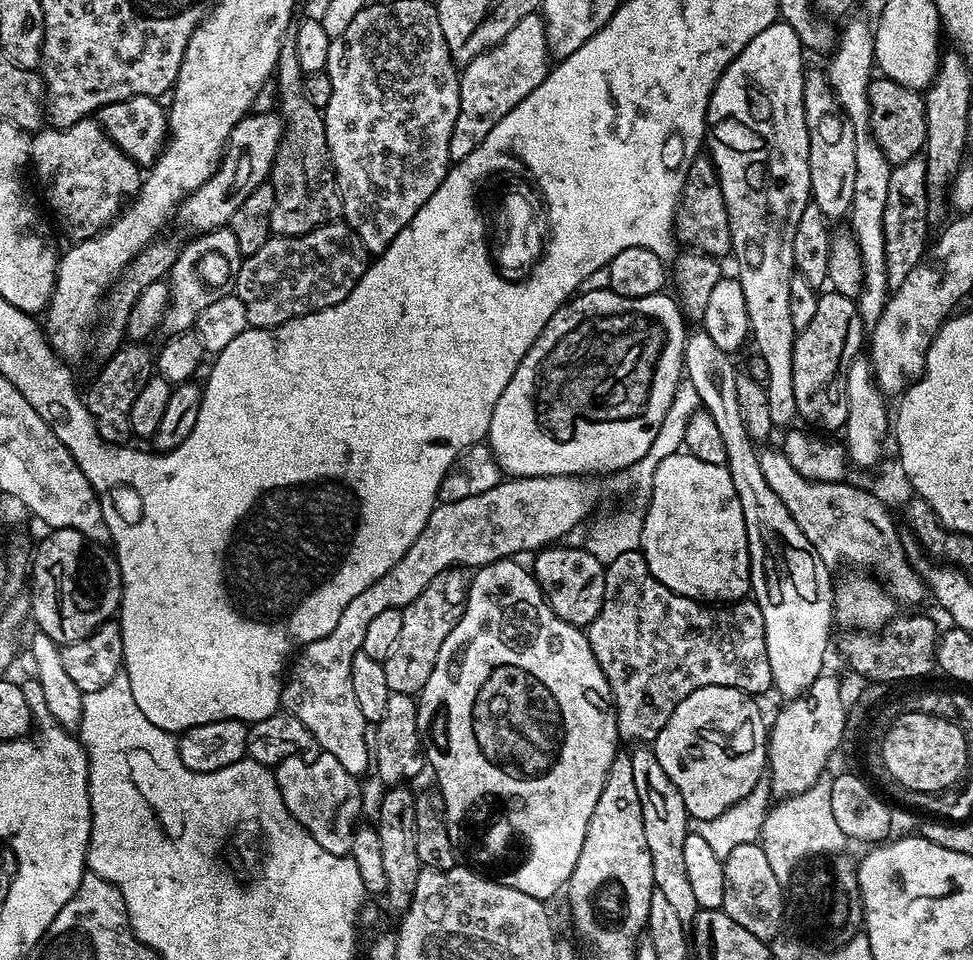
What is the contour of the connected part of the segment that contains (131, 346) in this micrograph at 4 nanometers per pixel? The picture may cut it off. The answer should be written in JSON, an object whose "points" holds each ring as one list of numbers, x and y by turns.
{"points":[[124,342,112,356,100,364,100,373,93,378,88,392,86,388,86,403,96,429,110,444,124,444,132,436,130,410,134,406,134,398,138,398,138,390,142,390,142,386,146,386,146,382,154,374,154,352,148,346,144,342]]}

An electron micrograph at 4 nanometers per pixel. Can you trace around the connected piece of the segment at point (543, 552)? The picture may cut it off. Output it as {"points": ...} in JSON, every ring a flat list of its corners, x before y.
{"points":[[549,546,539,549,534,556,536,561,530,564,530,571,536,577,538,586,544,595,544,601,552,607,554,614,558,614,558,618,570,622,575,628,584,628,590,622,594,622,598,610,602,610,604,591,606,590,606,582,604,581,606,566,601,560,594,558,594,554,590,554,583,546,576,546,576,548,560,547,564,546]]}

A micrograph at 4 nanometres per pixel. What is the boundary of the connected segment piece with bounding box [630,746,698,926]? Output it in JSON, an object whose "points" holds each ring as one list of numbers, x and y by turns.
{"points":[[648,746,631,749,630,762,634,769,634,783,638,789,638,802,642,802,642,830,646,830,646,850,650,850,650,862,654,874,655,891,661,892,670,901,670,906,678,913,678,918,688,926,696,919,698,911,694,893,686,875,686,865,682,846,690,831,690,817,678,786,666,778,666,770,658,763,655,751]]}

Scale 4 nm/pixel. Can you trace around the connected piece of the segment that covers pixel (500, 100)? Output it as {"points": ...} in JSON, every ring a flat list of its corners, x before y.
{"points":[[539,11,526,14,500,44,495,44,490,50,478,54,469,64,463,65,460,72,460,105,458,118,454,122,454,130,450,134,449,161,455,162,466,158,470,150,474,150,538,86,548,77,550,53,548,39,544,29,544,17]]}

